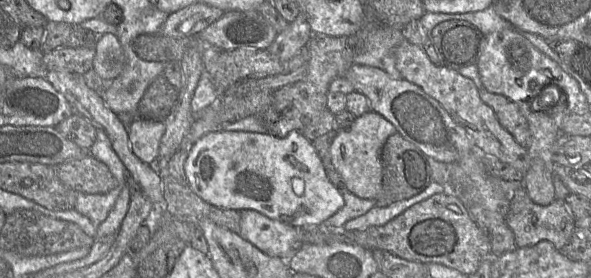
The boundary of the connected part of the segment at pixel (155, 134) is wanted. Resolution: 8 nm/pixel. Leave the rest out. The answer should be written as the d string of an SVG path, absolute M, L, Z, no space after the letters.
M134 119L128 126L129 142L133 153L146 164L156 166L164 131L164 121Z

